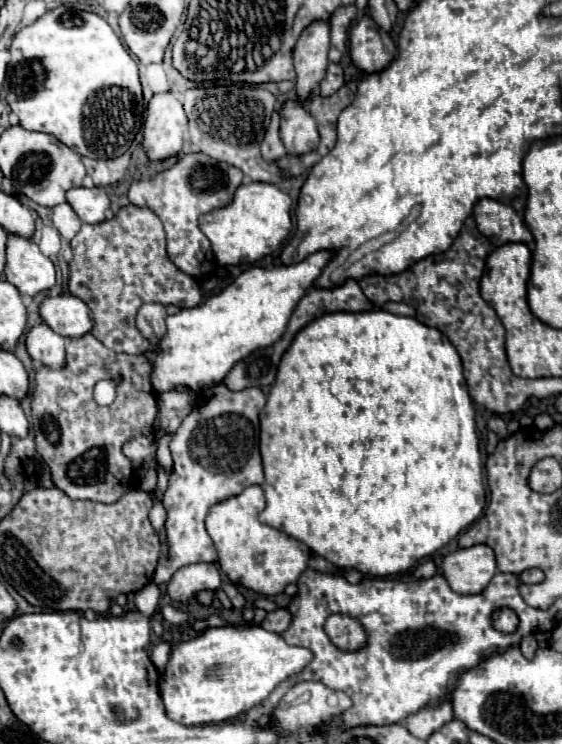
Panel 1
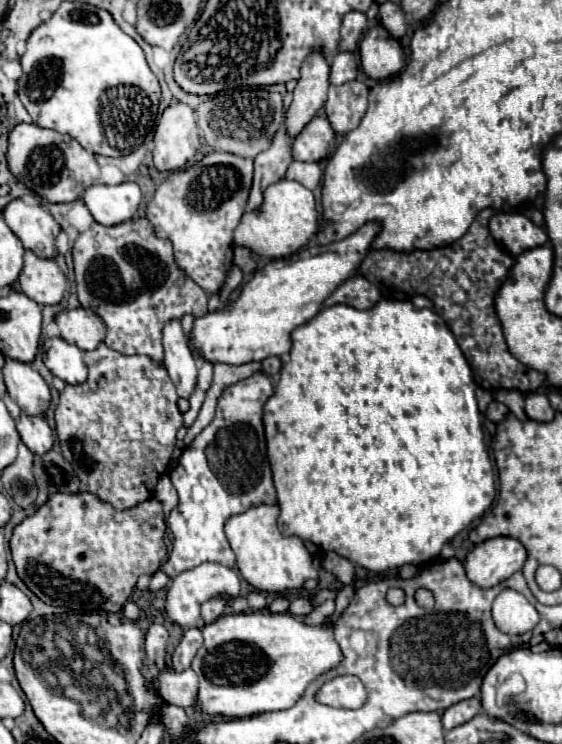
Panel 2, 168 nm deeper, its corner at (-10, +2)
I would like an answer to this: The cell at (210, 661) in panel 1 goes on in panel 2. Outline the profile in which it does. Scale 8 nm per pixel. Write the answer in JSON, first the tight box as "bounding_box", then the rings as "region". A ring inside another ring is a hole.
{"bounding_box":[191,553,355,717],"region":[[[325,553],[323,569],[331,571],[343,581],[343,589],[335,599],[337,609],[331,615],[329,625],[305,625],[302,617],[289,612],[271,613],[264,609],[223,615],[215,623],[201,629],[205,643],[197,651],[191,667],[195,673],[199,673],[199,707],[205,713],[251,717],[267,711],[289,709],[301,699],[313,679],[335,669],[343,661],[343,653],[333,635],[333,625],[353,595],[355,569],[351,561],[337,553]]]}

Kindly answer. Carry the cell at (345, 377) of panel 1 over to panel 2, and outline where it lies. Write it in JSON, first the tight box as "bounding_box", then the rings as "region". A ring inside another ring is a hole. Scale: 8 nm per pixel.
{"bounding_box":[263,299,497,573],"region":[[[381,299],[377,305],[373,305],[371,309],[365,309],[365,311],[359,311],[355,307],[349,307],[349,305],[333,305],[333,307],[327,307],[323,309],[315,319],[311,319],[309,323],[297,327],[293,333],[291,333],[291,353],[289,353],[289,361],[281,367],[281,379],[275,387],[275,393],[269,397],[269,401],[265,403],[263,407],[263,425],[265,425],[265,439],[267,439],[267,457],[269,457],[269,465],[271,471],[273,471],[273,481],[275,481],[275,489],[277,489],[277,505],[281,509],[281,515],[279,515],[279,529],[283,535],[297,535],[297,537],[303,537],[315,545],[319,545],[321,549],[325,551],[335,551],[337,555],[349,559],[351,563],[359,565],[359,567],[365,567],[369,571],[375,571],[375,573],[385,573],[385,571],[391,571],[391,569],[399,569],[407,563],[413,563],[413,565],[423,565],[435,557],[439,557],[443,545],[453,539],[459,531],[463,531],[465,527],[471,525],[471,521],[475,521],[477,517],[481,517],[494,502],[497,495],[496,477],[493,471],[493,465],[490,460],[490,456],[487,455],[487,449],[485,449],[485,443],[483,443],[483,425],[481,421],[481,414],[478,409],[477,399],[475,399],[475,381],[473,381],[473,375],[471,375],[471,367],[467,363],[467,359],[463,357],[453,333],[447,329],[447,325],[443,325],[443,319],[433,313],[431,309],[415,309],[411,301],[389,301],[389,299]]]}

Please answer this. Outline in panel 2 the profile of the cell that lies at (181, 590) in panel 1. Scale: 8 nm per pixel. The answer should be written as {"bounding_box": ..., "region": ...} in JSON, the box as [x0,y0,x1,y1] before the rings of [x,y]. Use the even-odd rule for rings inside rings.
{"bounding_box":[165,563,241,629],"region":[[[203,563],[195,569],[189,569],[187,573],[181,573],[179,577],[173,579],[173,583],[169,585],[167,589],[167,599],[165,599],[165,613],[167,617],[177,623],[181,629],[191,629],[191,627],[203,627],[203,619],[199,615],[199,609],[201,605],[207,601],[207,599],[213,599],[213,597],[237,597],[241,591],[241,585],[239,585],[239,575],[237,571],[233,569],[227,569],[219,563]]]}

